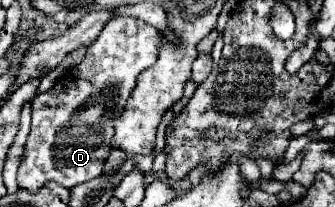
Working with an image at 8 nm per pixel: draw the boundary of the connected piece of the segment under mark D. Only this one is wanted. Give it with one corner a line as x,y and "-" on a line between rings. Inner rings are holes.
114,17
112,21
108,21
98,39
88,47
82,63
66,73
64,79
60,79
50,91
36,95
32,105
32,131
28,135
22,163
18,169
18,185
26,191
38,191
40,187
44,187
44,183
56,181
70,189
74,185
100,177
104,171
104,159
108,159
110,141
114,137
114,119
120,117
120,111
124,111
124,103
132,95
140,71
146,71
156,63
158,49
160,31
156,27
134,17
-
106,89
114,89
114,93
106,97
-
94,107
96,111
102,111
102,115
90,115
88,109

